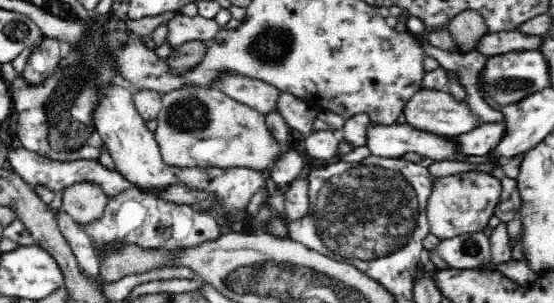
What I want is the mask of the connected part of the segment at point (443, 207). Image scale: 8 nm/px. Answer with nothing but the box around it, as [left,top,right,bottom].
[427,171,501,241]

